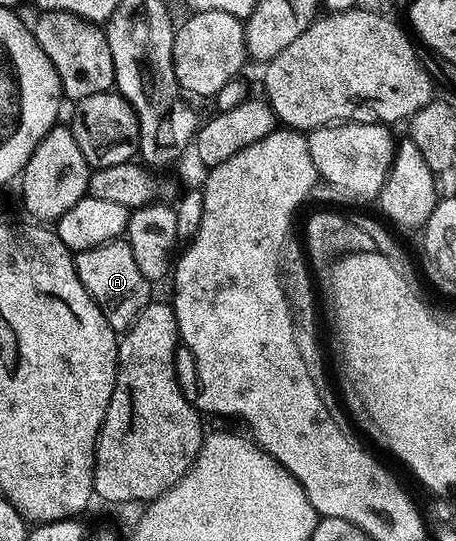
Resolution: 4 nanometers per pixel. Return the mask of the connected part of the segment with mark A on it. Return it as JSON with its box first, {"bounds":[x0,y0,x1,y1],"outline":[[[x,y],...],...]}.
{"bounds":[74,239,153,334],"outline":[[[126,239],[111,240],[96,248],[74,253],[75,269],[89,294],[97,302],[97,306],[105,314],[109,326],[116,334],[122,334],[130,328],[132,322],[145,310],[145,306],[153,299],[152,281],[141,274],[140,267],[133,256]]]}

